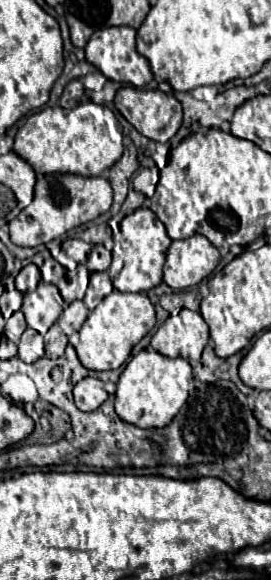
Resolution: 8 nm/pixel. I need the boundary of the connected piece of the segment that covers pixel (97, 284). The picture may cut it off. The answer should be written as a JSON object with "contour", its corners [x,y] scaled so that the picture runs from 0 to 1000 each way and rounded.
{"contour":[[[395,467],[343,471],[336,481],[328,481],[328,493],[321,495],[314,512],[306,512],[306,522],[321,526],[321,533],[351,533],[358,522],[373,516],[387,516],[410,502],[417,502],[417,491],[410,491],[410,481],[402,481]]]}

